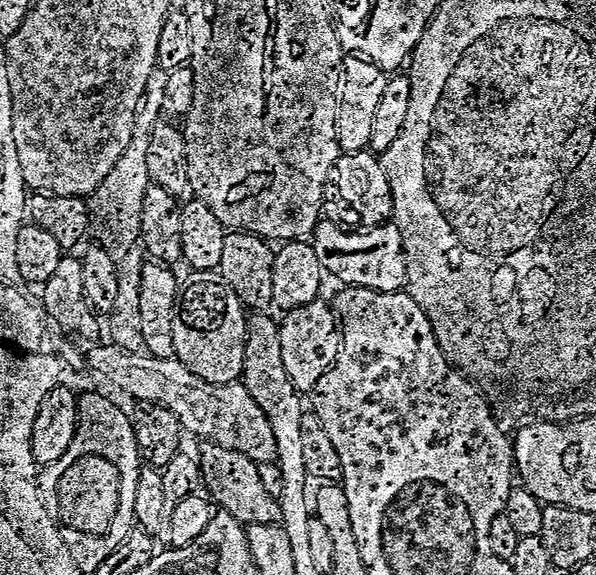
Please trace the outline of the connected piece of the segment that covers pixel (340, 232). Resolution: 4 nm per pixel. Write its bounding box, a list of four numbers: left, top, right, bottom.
[310,219,404,290]

